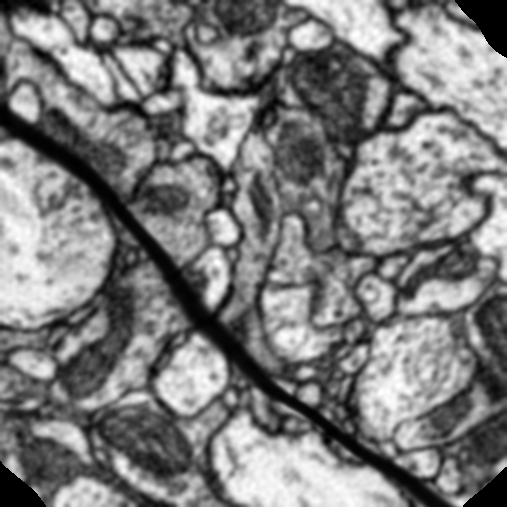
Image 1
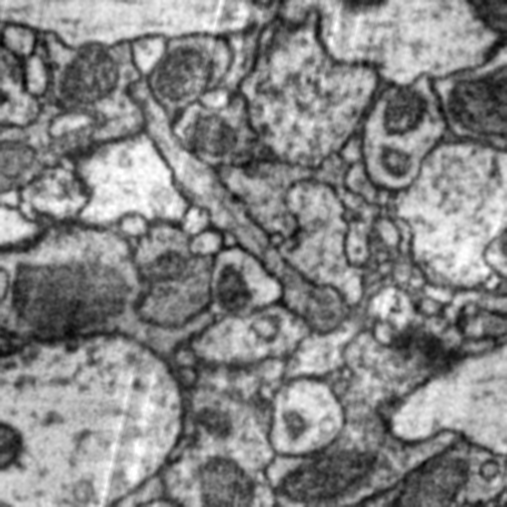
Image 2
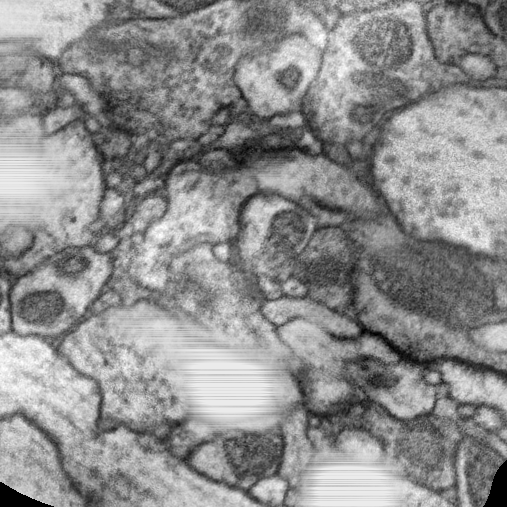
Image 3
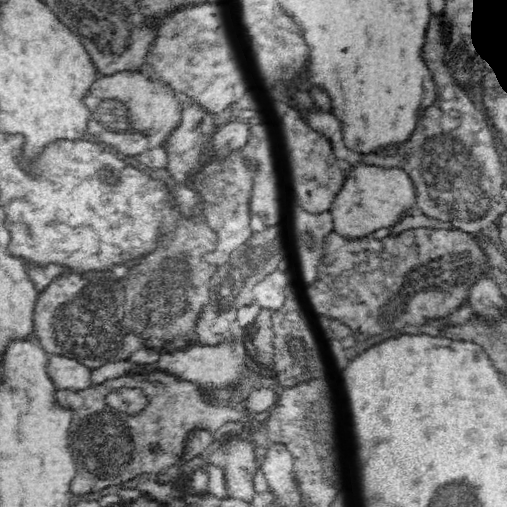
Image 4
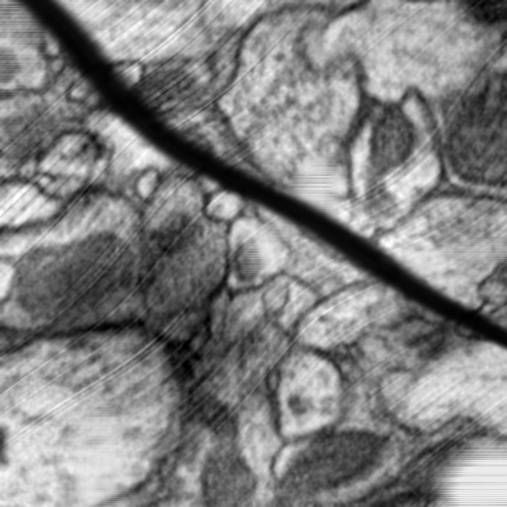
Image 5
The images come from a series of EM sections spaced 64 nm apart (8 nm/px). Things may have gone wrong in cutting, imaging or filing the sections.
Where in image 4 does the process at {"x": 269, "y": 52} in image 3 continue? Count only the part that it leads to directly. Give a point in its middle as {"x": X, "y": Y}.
{"x": 375, "y": 196}

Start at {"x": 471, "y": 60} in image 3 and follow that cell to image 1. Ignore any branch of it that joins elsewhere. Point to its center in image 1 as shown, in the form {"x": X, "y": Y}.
{"x": 34, "y": 363}

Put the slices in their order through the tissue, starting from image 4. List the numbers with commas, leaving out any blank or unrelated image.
4, 1, 5, 2, 3

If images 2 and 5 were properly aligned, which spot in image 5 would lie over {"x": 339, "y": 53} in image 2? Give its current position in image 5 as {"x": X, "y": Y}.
{"x": 316, "y": 64}

